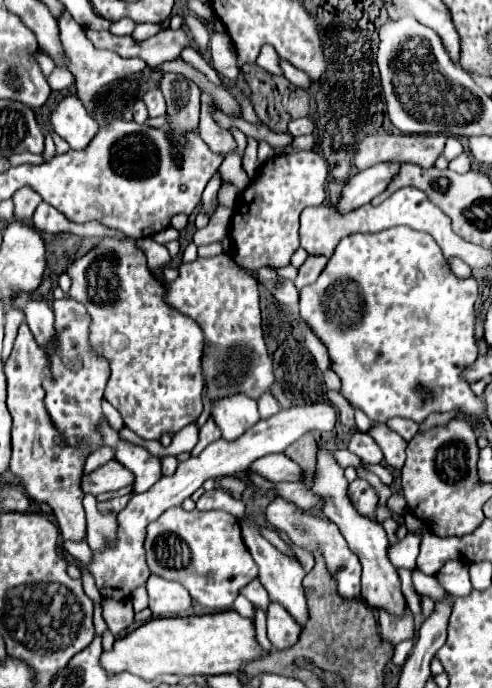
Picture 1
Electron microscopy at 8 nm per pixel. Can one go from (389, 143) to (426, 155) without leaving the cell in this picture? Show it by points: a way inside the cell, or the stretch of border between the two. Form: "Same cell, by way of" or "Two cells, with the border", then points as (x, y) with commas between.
Same cell, by way of (406, 150)

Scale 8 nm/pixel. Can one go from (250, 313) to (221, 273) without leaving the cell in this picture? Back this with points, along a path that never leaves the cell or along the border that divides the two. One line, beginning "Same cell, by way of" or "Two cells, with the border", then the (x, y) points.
Same cell, by way of (254, 310), (248, 300)

